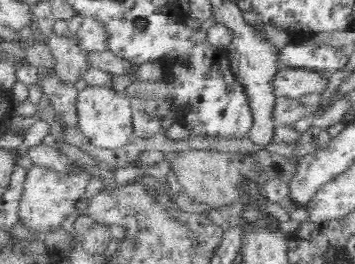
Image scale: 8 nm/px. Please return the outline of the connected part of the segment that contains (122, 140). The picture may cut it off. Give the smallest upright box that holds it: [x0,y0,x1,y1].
[78,86,139,148]

